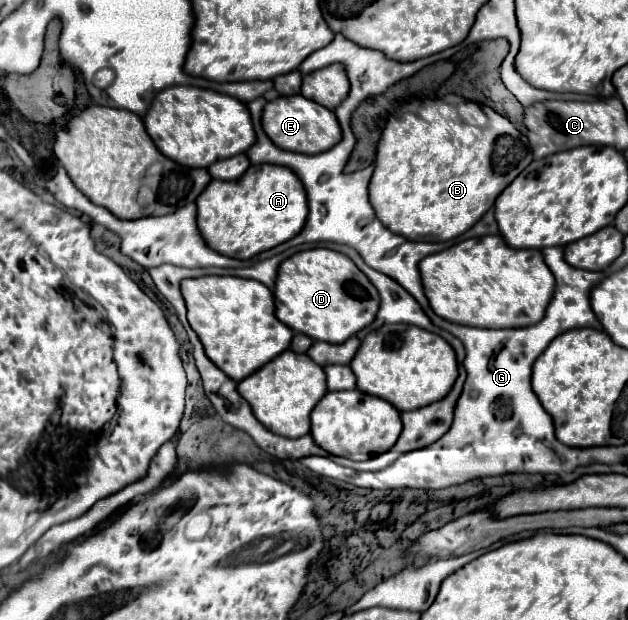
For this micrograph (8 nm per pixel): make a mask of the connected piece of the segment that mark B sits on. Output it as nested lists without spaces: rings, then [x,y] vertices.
[[[448,94],[438,100],[408,102],[396,110],[386,122],[378,152],[376,168],[370,180],[370,202],[378,220],[408,240],[446,242],[458,238],[472,228],[492,206],[498,194],[532,162],[532,150],[516,126],[498,114],[486,112],[486,106],[470,102],[462,96]]]

